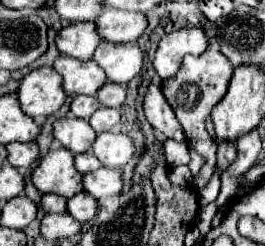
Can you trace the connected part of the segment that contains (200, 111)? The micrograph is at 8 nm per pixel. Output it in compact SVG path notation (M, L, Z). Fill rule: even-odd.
M207 48L201 56L185 56L177 74L169 80L163 80L163 94L165 94L167 102L171 104L177 120L183 126L187 146L207 160L199 172L199 176L193 178L193 186L197 190L205 188L205 184L209 182L213 168L215 168L215 152L217 152L217 142L205 130L205 118L211 114L211 108L225 96L227 84L231 80L231 72L233 72L231 62L219 50Z

